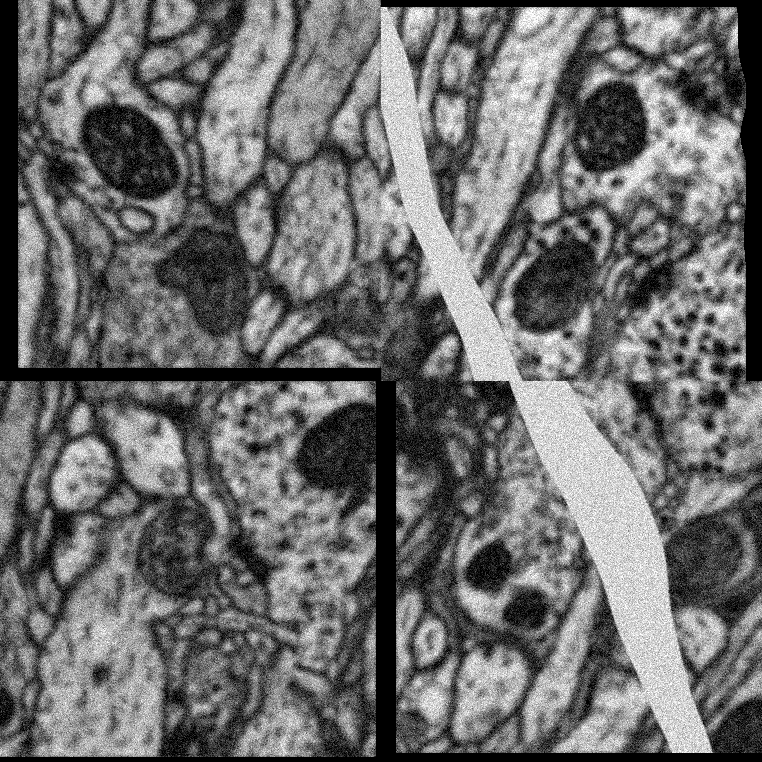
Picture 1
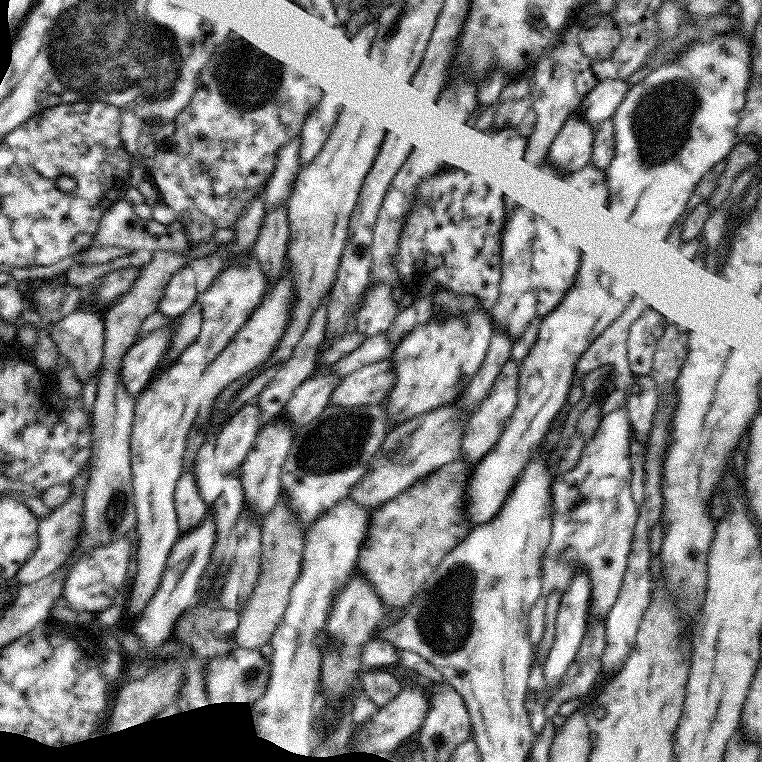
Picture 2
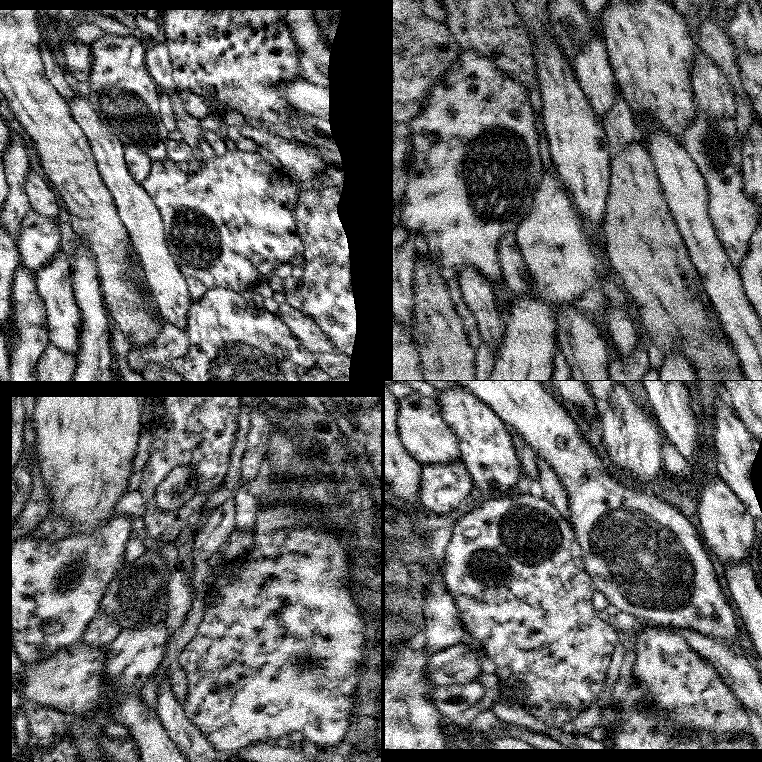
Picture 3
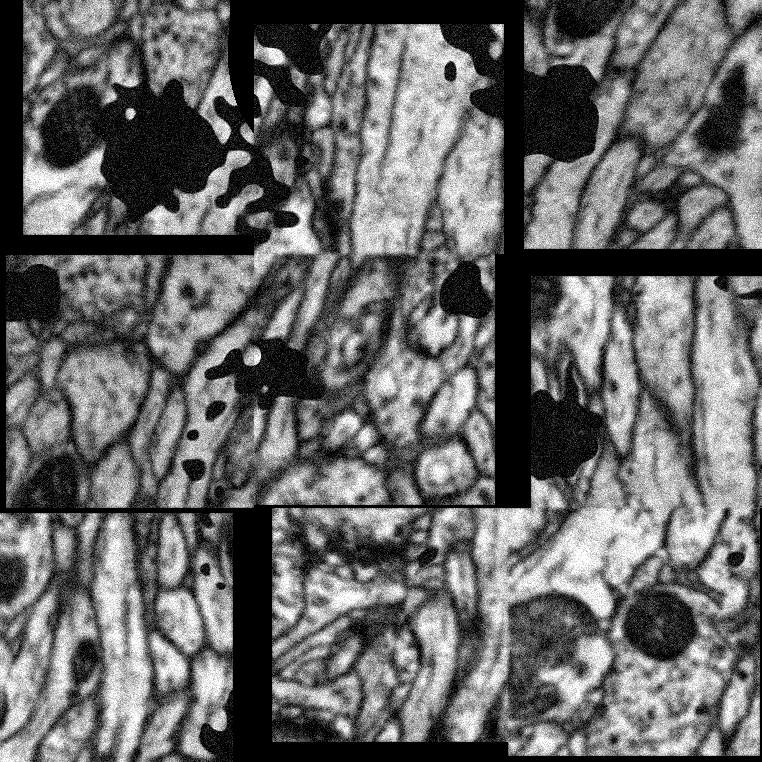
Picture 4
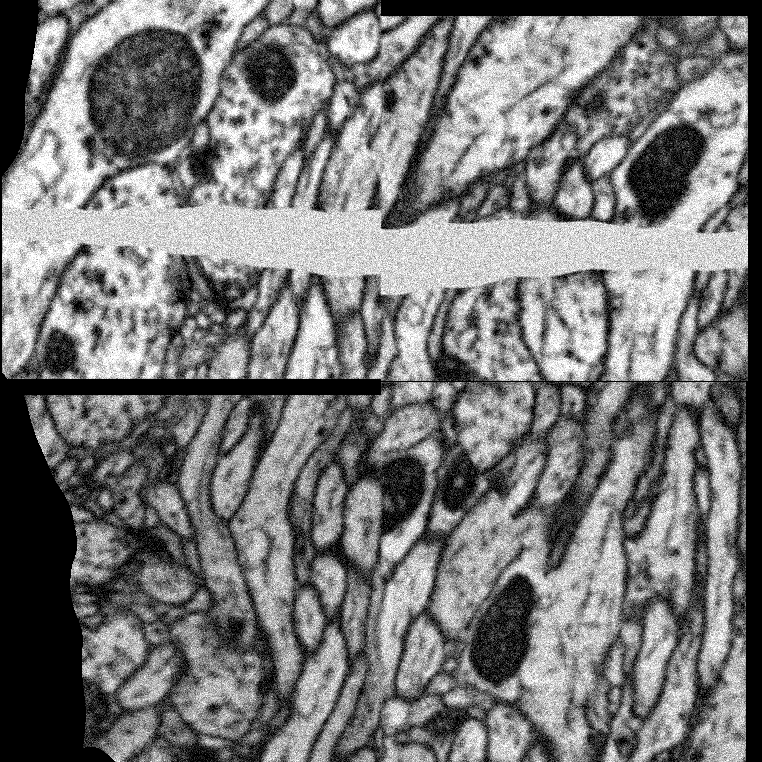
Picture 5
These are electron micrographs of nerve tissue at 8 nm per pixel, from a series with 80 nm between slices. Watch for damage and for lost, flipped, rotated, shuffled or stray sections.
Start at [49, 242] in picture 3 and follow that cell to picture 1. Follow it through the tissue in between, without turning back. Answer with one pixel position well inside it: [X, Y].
[456, 67]

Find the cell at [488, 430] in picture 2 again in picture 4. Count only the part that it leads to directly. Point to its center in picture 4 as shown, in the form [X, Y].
[161, 450]

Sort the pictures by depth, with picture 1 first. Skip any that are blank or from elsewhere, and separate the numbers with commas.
1, 3, 4, 2, 5

